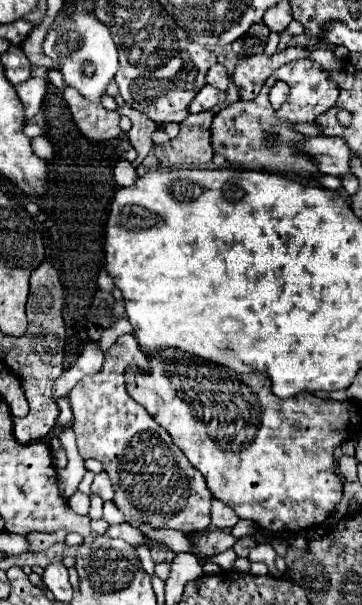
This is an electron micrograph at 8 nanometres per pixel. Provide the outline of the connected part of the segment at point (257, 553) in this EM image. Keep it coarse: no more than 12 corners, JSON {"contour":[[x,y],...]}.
{"contour":[[272,545],[252,547],[250,561],[266,561],[270,573],[284,577],[274,569],[274,549]]}

